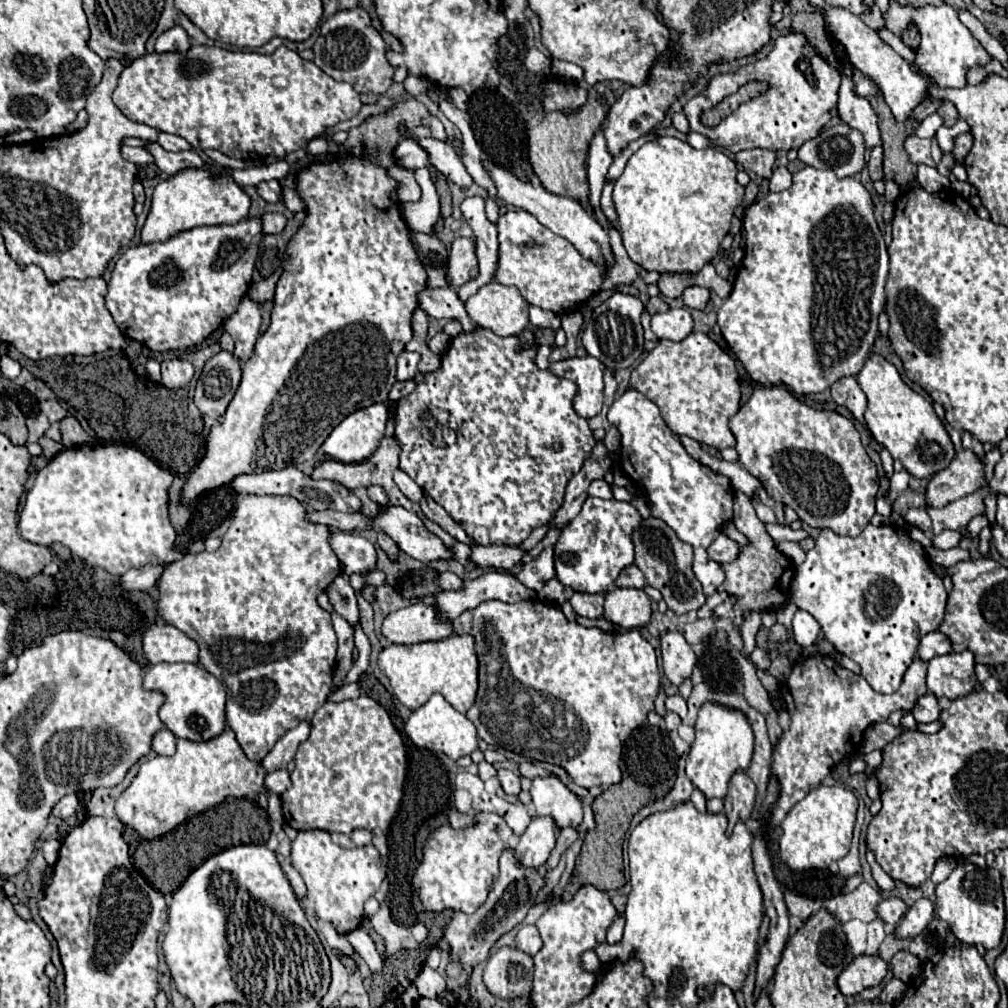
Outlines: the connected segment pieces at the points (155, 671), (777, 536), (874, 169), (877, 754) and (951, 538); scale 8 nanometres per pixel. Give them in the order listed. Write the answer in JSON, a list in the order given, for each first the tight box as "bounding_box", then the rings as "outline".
[{"bounding_box":[144,662,226,742],"outline":[[[184,662],[152,664],[144,672],[144,690],[156,690],[166,696],[160,708],[160,720],[176,738],[186,738],[196,742],[210,740],[226,728],[224,720],[226,690],[222,682],[218,682],[210,672],[200,668],[198,664],[184,664]]]},{"bounding_box":[766,524,808,542],"outline":[[[766,524],[766,532],[774,538],[774,542],[782,542],[782,540],[800,542],[802,538],[808,538],[808,534],[802,528],[800,530],[792,530],[790,526],[778,526],[778,524]]]},{"bounding_box":[868,146,882,180],"outline":[[[882,146],[872,148],[868,168],[870,168],[870,178],[872,180],[882,180]]]},{"bounding_box":[864,750,882,782],"outline":[[[874,750],[874,752],[866,754],[866,756],[864,756],[864,760],[866,760],[866,764],[868,764],[868,770],[866,770],[866,774],[870,776],[870,778],[868,778],[868,782],[876,782],[876,780],[872,778],[872,772],[874,772],[874,768],[882,762],[882,752],[880,752],[880,750]]]},{"bounding_box":[932,530,962,550],"outline":[[[942,530],[938,536],[932,538],[932,544],[940,550],[948,550],[948,548],[954,548],[958,546],[962,534],[960,532],[954,532],[954,530]]]}]

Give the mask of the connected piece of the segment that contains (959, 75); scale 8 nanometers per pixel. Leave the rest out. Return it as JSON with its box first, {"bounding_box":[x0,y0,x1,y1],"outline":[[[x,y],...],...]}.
{"bounding_box":[884,2,990,88],"outline":[[[890,2],[890,10],[884,16],[886,28],[894,34],[902,34],[904,26],[914,22],[920,30],[922,42],[916,50],[916,62],[924,74],[928,74],[934,82],[948,88],[964,88],[966,86],[966,70],[974,64],[986,64],[990,54],[982,48],[982,44],[972,36],[972,32],[960,22],[958,12],[948,4],[942,6],[924,6],[924,8],[900,8],[896,2]]]}

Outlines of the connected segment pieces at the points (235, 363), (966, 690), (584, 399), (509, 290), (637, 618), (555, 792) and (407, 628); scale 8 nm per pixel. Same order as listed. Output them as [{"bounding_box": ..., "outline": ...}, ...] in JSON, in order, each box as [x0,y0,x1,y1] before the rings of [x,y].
[{"bounding_box":[194,350,242,418],"outline":[[[226,350],[214,354],[196,384],[194,402],[204,416],[222,418],[228,402],[234,398],[242,376],[242,362]]]},{"bounding_box":[926,652,976,700],"outline":[[[950,652],[940,658],[932,658],[928,662],[926,684],[936,698],[946,696],[950,700],[956,700],[970,694],[976,686],[972,652]]]},{"bounding_box":[550,356,602,420],"outline":[[[584,356],[584,358],[566,358],[560,362],[552,362],[550,370],[560,376],[560,378],[568,378],[572,382],[576,382],[578,392],[574,398],[574,410],[578,416],[590,420],[596,414],[600,414],[602,410],[602,364],[592,358],[592,356]]]},{"bounding_box":[466,282,528,336],"outline":[[[490,282],[470,296],[466,312],[474,324],[498,336],[514,336],[528,326],[528,302],[514,286],[498,282]]]},{"bounding_box":[604,588,650,630],"outline":[[[616,588],[606,594],[604,618],[626,630],[642,628],[650,622],[650,598],[644,590]]]},{"bounding_box":[530,776,582,828],"outline":[[[558,776],[534,778],[530,796],[536,812],[540,816],[552,816],[558,828],[576,828],[582,822],[582,802]]]},{"bounding_box":[382,602,452,644],"outline":[[[422,602],[392,612],[382,624],[382,634],[388,642],[394,644],[418,644],[432,640],[438,642],[448,638],[452,632],[452,622],[440,622],[436,606]]]}]

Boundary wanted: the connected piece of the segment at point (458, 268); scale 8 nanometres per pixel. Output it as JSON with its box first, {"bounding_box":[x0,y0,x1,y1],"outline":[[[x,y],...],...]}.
{"bounding_box":[448,238,478,288],"outline":[[[456,238],[452,242],[452,250],[450,250],[450,258],[448,258],[448,282],[456,288],[476,276],[478,276],[476,240],[474,238]]]}

